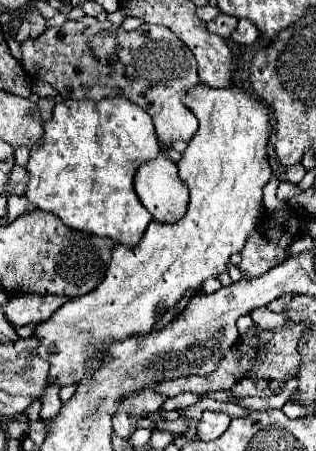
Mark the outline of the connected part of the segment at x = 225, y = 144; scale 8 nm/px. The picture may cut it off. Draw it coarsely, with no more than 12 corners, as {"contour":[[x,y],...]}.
{"contour":[[203,82],[175,224],[117,244],[101,284],[37,326],[49,382],[151,332],[227,272],[263,214],[269,108]]}

